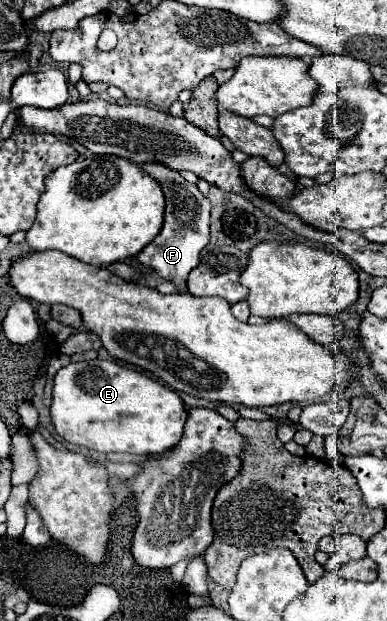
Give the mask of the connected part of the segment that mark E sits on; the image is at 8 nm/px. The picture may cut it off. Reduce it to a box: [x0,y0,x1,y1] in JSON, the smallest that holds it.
[51,360,187,454]

